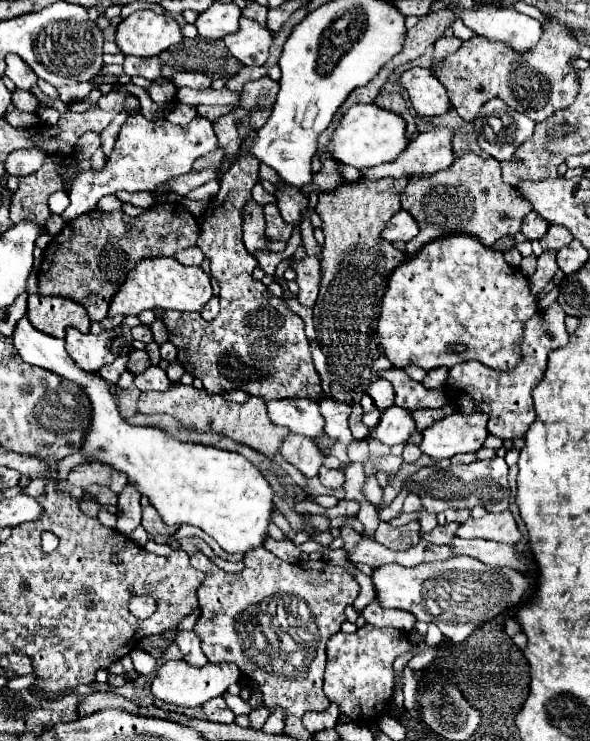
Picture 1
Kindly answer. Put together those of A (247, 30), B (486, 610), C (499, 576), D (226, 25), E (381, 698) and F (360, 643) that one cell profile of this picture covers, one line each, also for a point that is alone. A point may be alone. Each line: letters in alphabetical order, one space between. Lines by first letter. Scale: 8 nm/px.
A
B C
D
E F

